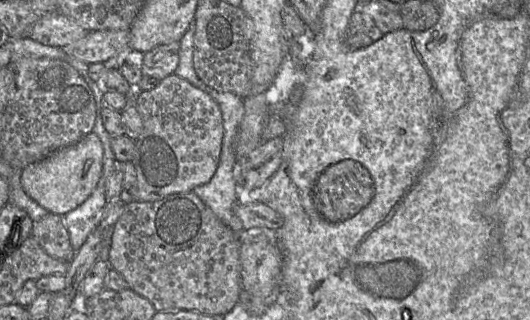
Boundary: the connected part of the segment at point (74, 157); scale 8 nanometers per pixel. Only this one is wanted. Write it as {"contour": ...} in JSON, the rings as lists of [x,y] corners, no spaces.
{"contour":[[[90,132],[79,142],[61,148],[45,159],[21,170],[25,193],[48,213],[64,216],[80,206],[96,188],[103,168],[104,148],[99,137]]]}

